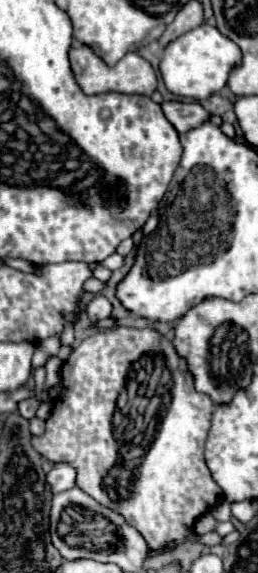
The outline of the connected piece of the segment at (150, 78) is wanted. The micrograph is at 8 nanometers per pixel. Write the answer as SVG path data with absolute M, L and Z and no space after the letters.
M81 46L81 48L71 48L69 60L71 60L75 80L77 80L77 84L81 86L81 90L85 94L121 92L121 94L145 94L145 96L151 96L155 92L155 88L157 88L157 76L155 76L153 66L145 58L141 58L137 52L129 52L115 66L107 66L89 46Z

